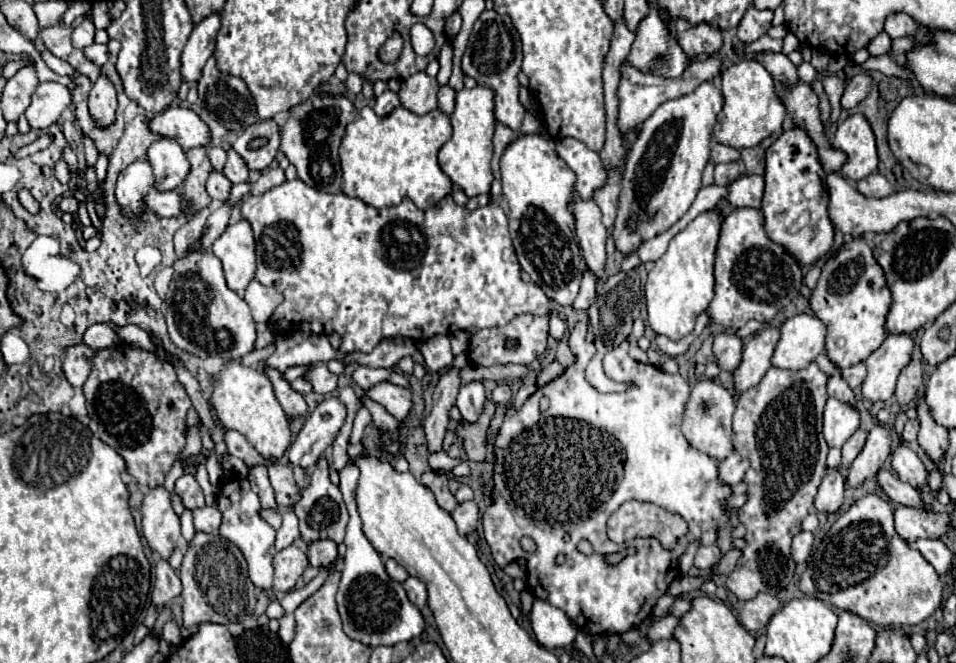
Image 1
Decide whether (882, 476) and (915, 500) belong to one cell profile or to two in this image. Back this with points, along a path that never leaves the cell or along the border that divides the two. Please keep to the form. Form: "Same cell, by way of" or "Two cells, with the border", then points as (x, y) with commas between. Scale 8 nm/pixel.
Same cell, by way of (900, 488)

